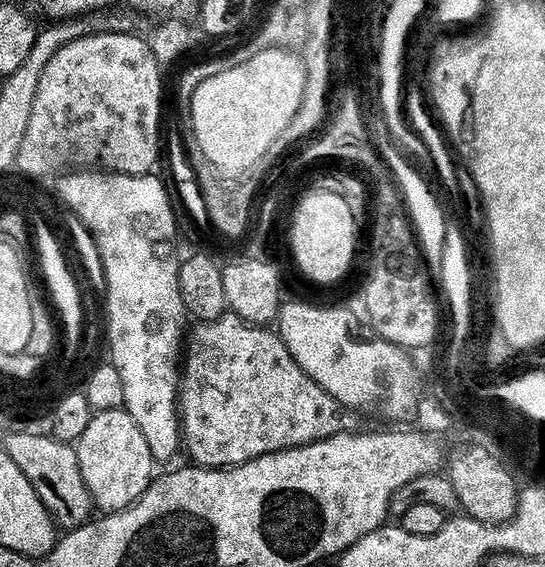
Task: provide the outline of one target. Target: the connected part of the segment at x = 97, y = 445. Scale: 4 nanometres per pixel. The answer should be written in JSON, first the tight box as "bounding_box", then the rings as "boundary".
{"bounding_box":[75,407,154,514],"boundary":[[[123,407],[97,412],[85,434],[80,437],[75,451],[82,467],[82,479],[86,479],[86,487],[92,496],[92,504],[101,514],[124,512],[152,486],[154,462],[150,443],[146,443],[142,427],[134,423]]]}

